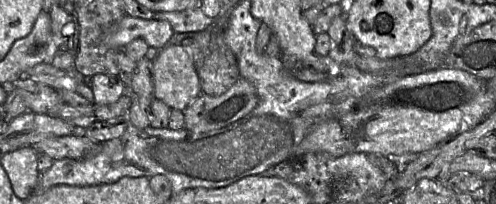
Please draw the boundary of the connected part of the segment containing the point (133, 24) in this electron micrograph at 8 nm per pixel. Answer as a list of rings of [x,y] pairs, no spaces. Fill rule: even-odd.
[[[124,16],[107,35],[107,44],[123,50],[135,39],[143,39],[149,47],[160,49],[168,42],[174,31],[169,22],[156,19],[141,19]]]

